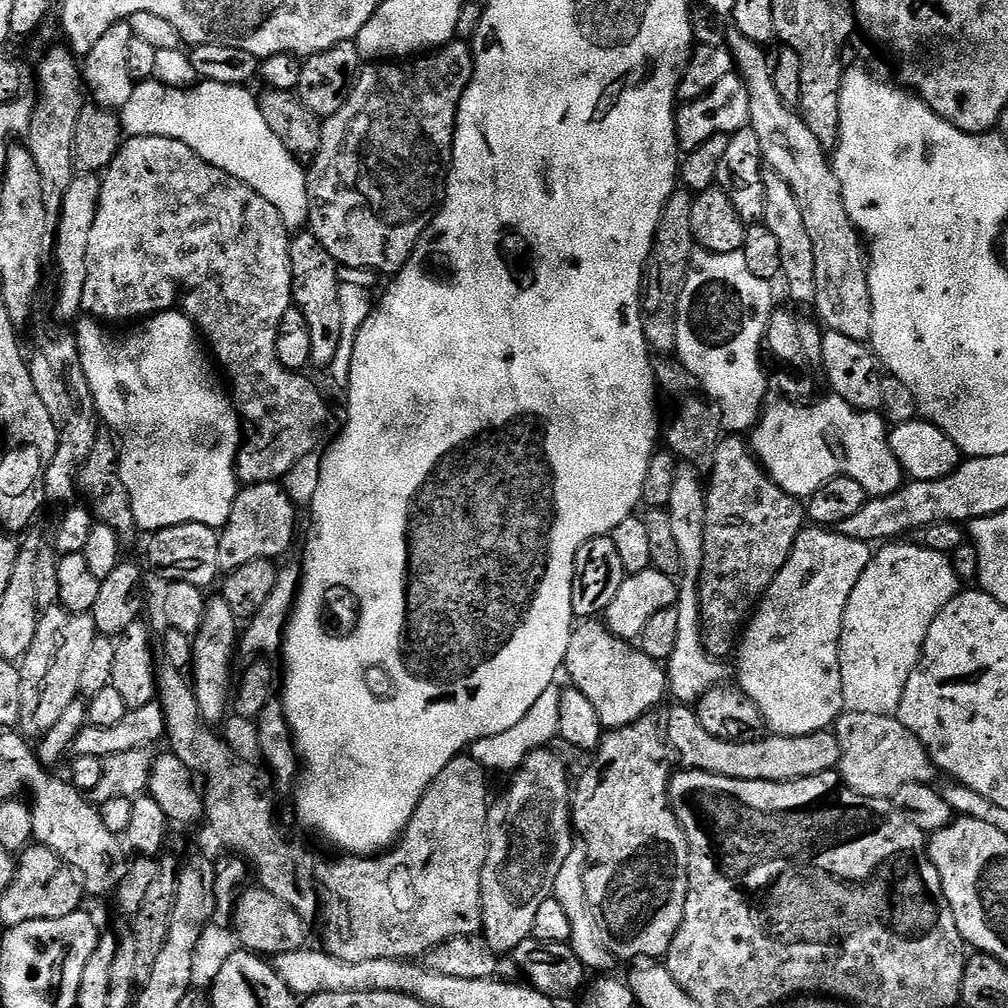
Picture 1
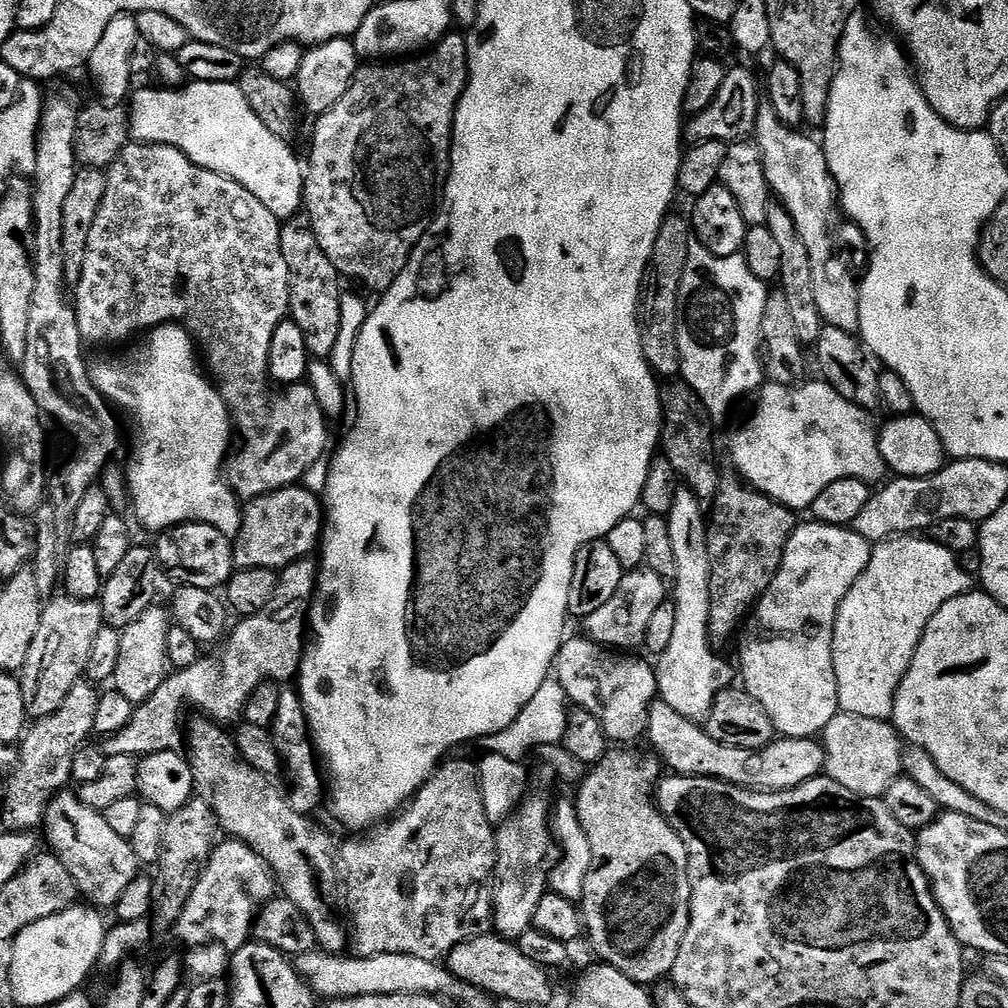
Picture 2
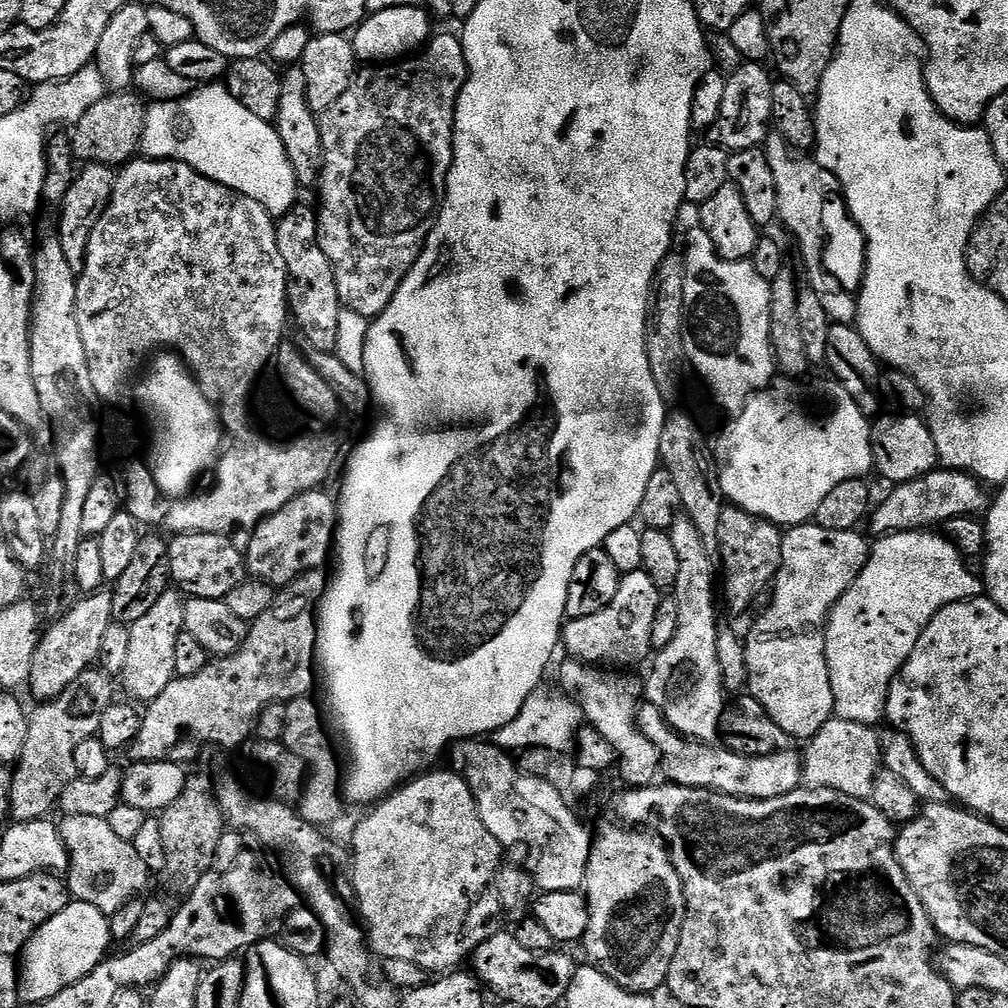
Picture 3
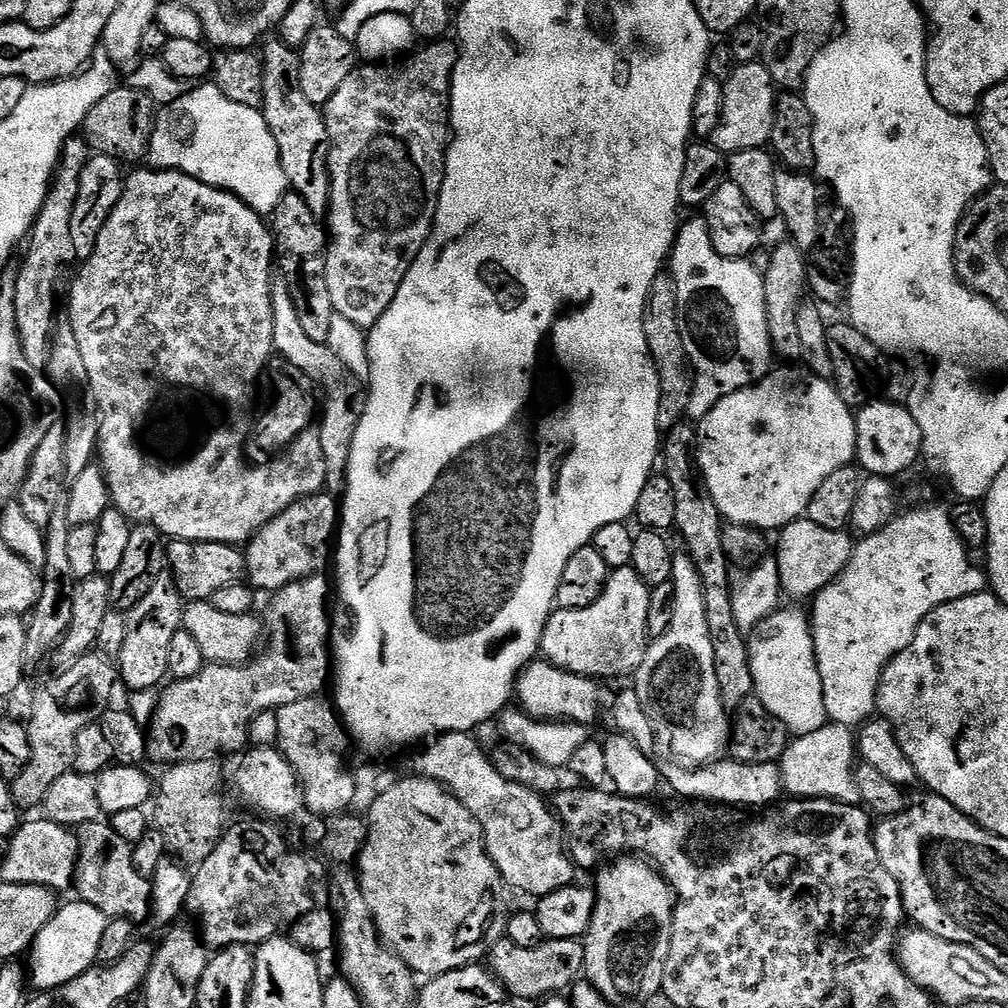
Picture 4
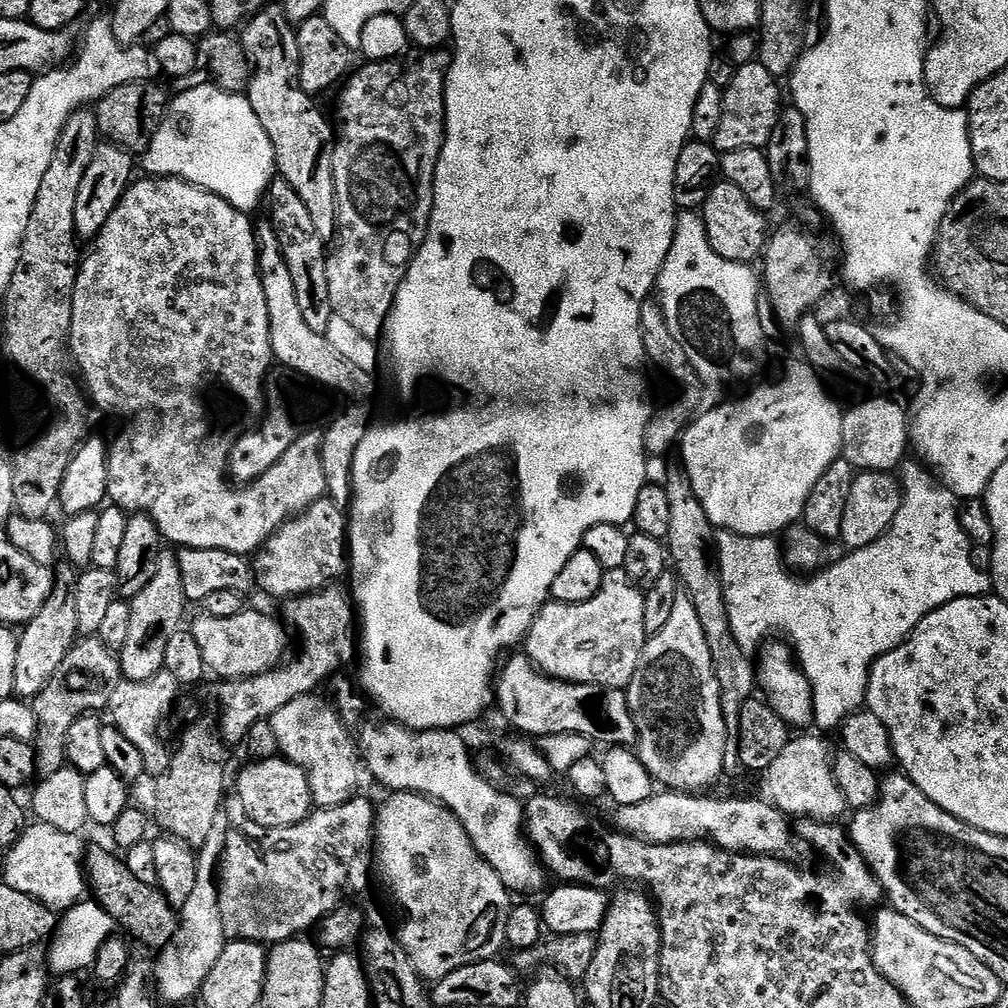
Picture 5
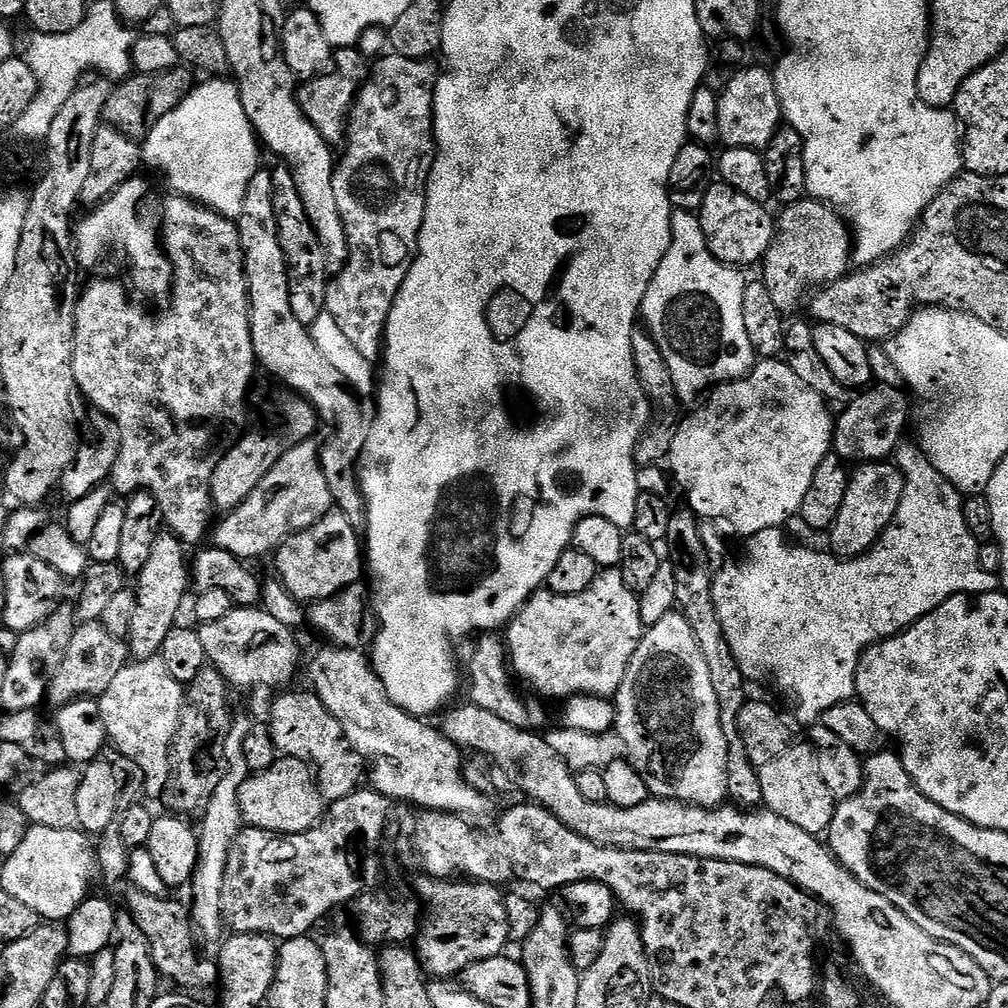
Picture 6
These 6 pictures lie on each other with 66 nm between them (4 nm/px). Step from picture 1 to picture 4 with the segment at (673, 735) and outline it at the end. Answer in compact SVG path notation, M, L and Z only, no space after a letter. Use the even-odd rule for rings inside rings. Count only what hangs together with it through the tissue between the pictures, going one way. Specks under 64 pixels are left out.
M537 658L520 673L514 696L517 701L520 699L518 704L523 713L538 721L567 721L593 726L604 719L621 736L630 736L637 742L650 739L654 725L640 705L635 691L628 690L616 697L604 684L607 683L590 676L579 676L564 668L557 668L547 659ZM720 758L715 762L696 766L688 771L692 772L676 772L672 776L673 790L678 795L685 796L688 799L685 801L688 802L707 802L712 806L717 806L716 804L737 804L740 808L764 810L775 805L782 796L779 763L744 764L741 760Z

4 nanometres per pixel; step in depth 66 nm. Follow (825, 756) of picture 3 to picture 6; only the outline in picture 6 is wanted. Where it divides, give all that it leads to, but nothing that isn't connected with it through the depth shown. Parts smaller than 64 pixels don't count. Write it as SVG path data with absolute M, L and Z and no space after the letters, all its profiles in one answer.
M807 743L798 744L789 746L781 756L774 758L774 762L766 762L766 766L758 769L764 804L767 811L776 812L786 818L786 822L794 822L794 826L819 837L827 833L832 815L836 813L836 804L830 790L826 790L822 778L816 773L813 749Z

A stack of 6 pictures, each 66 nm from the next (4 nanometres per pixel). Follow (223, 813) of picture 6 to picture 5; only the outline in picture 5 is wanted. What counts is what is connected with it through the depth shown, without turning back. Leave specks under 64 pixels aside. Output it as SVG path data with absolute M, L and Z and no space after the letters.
M221 814L216 817L206 842L198 849L194 891L178 909L178 923L172 940L165 948L159 949L154 960L156 996L168 1004L184 1004L187 1000L195 1001L199 997L200 989L204 987L210 970L214 970L214 962L218 962L218 954L222 954L226 943L218 910L220 855L224 853L226 834L230 827L226 816Z

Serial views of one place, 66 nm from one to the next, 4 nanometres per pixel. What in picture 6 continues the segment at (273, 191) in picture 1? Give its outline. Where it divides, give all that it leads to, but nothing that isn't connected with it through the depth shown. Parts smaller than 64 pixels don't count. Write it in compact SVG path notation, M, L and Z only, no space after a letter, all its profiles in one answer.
M224 78L196 84L187 98L150 130L142 142L142 160L147 167L161 168L168 175L173 193L197 200L223 216L239 218L246 186L262 167L262 148L256 129L242 110L239 87L231 79L220 79Z

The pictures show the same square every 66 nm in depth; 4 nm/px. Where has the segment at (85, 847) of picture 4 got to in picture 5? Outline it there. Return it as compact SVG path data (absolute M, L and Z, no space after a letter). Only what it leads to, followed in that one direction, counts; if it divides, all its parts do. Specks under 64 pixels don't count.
M89 847L84 857L86 884L91 895L92 892L96 895L93 896L95 903L102 905L119 927L121 924L122 927L129 928L134 935L141 936L149 944L144 943L149 949L165 948L176 932L177 909L169 904L156 884L138 882L138 878L130 874L123 859L111 847L108 848Z

